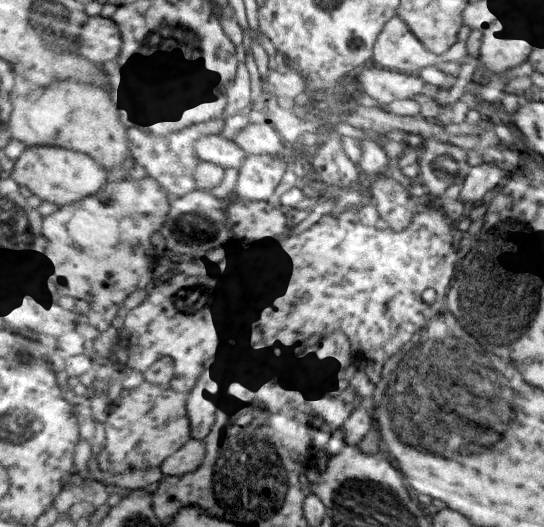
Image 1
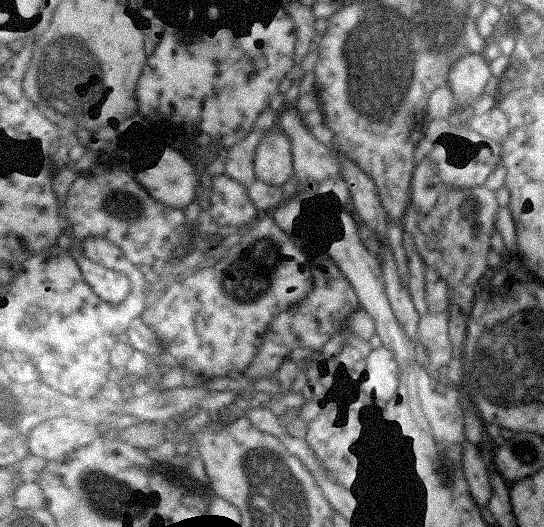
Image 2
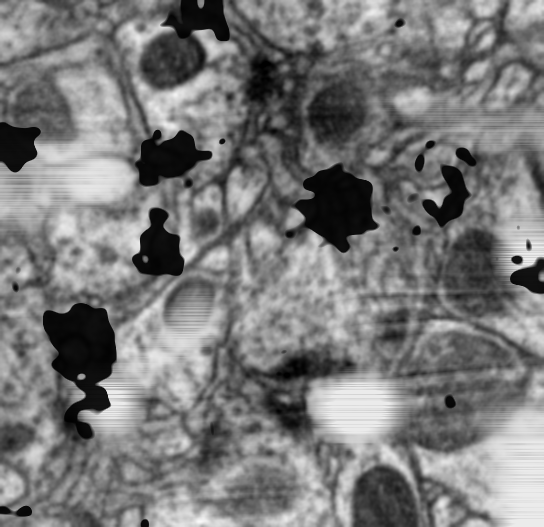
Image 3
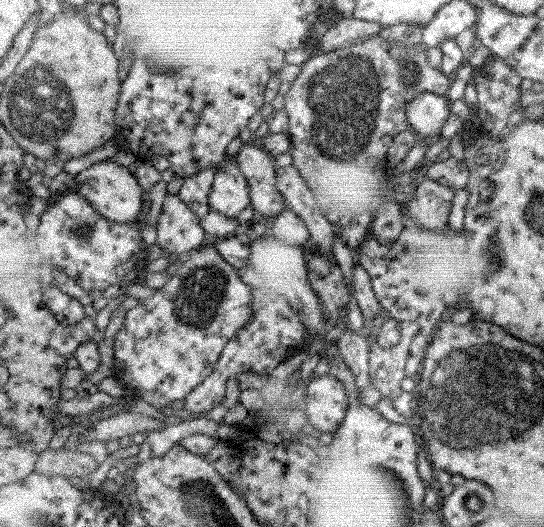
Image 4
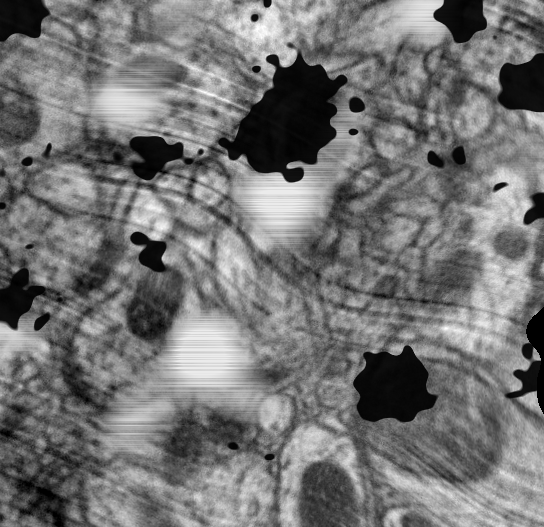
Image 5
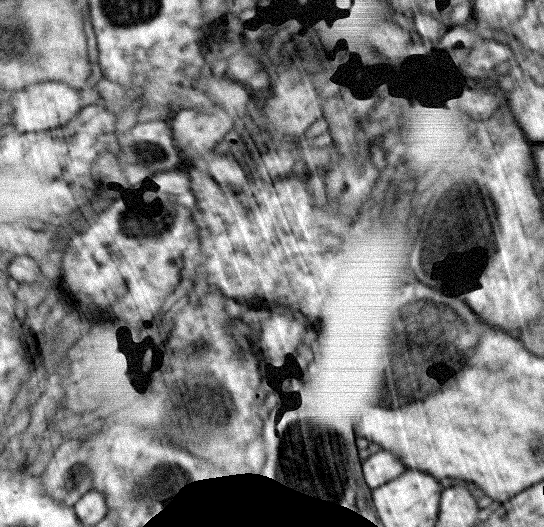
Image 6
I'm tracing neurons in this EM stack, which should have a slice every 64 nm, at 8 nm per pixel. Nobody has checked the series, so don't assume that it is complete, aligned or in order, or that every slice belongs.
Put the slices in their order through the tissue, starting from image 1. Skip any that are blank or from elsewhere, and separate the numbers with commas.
1, 6, 3, 5, 4, 2

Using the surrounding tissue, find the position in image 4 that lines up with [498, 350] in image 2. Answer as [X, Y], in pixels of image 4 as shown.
[459, 384]

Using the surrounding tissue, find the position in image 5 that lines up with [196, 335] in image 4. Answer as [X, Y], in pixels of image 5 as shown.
[149, 350]

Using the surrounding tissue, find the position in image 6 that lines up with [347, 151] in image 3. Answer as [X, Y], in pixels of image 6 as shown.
[327, 98]

